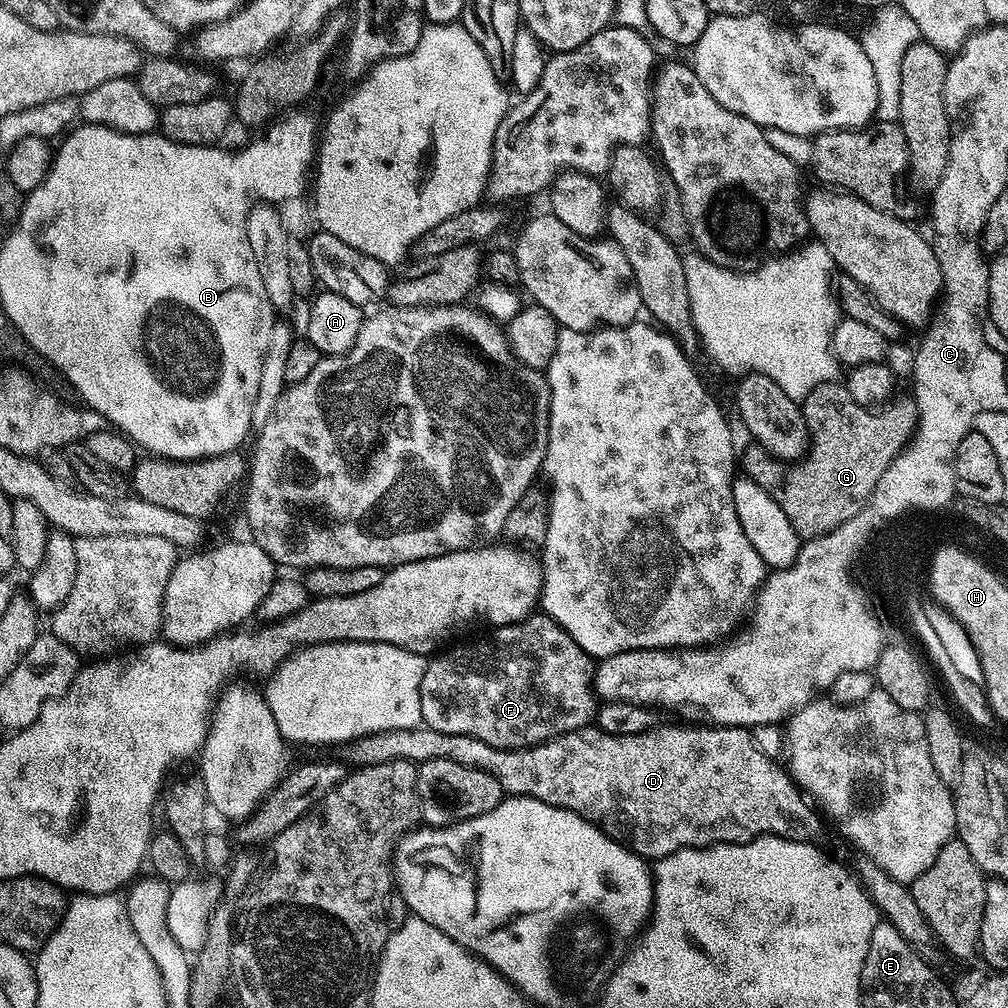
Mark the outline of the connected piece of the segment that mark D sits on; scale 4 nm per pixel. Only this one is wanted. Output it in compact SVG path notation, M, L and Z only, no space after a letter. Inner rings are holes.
M672 724L669 728L659 728L653 726L638 734L626 734L625 736L615 736L588 726L579 732L567 732L561 736L555 736L552 740L547 740L541 744L535 744L529 748L495 748L478 738L470 738L466 734L442 734L442 730L434 730L427 726L419 728L403 728L402 730L390 730L389 732L376 732L374 735L362 736L355 741L356 764L381 764L391 760L411 760L413 764L419 766L428 760L446 758L450 762L458 762L462 766L470 766L498 778L498 782L503 786L508 796L529 796L538 802L546 802L550 806L565 808L571 812L577 812L583 820L588 820L610 837L618 840L621 844L632 849L638 856L643 856L645 861L655 862L666 854L674 854L683 848L710 848L713 844L743 844L745 840L754 840L757 836L782 836L789 840L802 840L805 842L815 841L816 835L820 832L820 820L816 817L816 812L803 800L801 789L787 771L784 772L776 765L777 761L773 757L766 755L760 749L759 744L754 742L751 731L744 726L707 726L708 728L679 728Z

